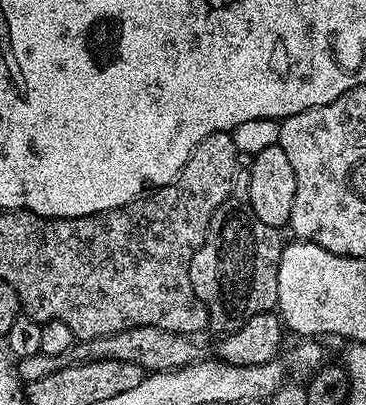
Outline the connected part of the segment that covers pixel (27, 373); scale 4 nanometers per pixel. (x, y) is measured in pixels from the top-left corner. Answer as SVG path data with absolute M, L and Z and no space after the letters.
M138 326L121 332L113 332L109 336L97 336L76 341L69 352L61 356L48 354L34 354L28 358L18 359L17 369L20 382L26 384L33 380L41 380L45 376L53 376L61 368L77 362L96 362L97 360L125 360L125 364L137 364L144 372L157 370L176 370L185 368L189 363L196 361L195 346L190 337L177 332L169 332L165 328L152 326Z

